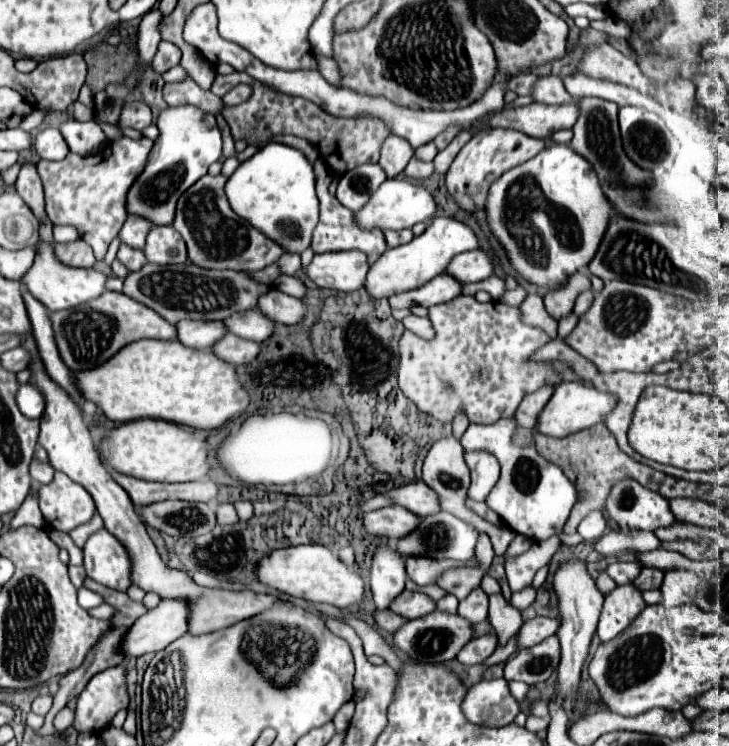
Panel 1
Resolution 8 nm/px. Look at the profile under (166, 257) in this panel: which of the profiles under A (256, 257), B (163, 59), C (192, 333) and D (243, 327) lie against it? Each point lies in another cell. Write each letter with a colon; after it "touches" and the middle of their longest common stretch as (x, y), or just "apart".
A: touches (183, 240)
B: apart
C: apart
D: apart

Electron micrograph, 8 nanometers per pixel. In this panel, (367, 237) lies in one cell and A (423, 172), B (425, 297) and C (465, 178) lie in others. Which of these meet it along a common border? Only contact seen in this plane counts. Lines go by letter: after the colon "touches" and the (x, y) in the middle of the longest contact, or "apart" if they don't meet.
A: apart
B: apart
C: apart

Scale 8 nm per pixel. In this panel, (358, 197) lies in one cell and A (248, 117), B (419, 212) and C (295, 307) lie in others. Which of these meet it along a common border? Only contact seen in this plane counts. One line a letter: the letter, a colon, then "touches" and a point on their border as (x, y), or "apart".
A: touches (359, 166)
B: touches (371, 196)
C: apart

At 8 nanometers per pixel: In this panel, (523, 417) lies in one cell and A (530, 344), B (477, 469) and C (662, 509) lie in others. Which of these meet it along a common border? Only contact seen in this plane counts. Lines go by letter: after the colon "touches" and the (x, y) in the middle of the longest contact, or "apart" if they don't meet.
A: touches (528, 394)
B: apart
C: apart

